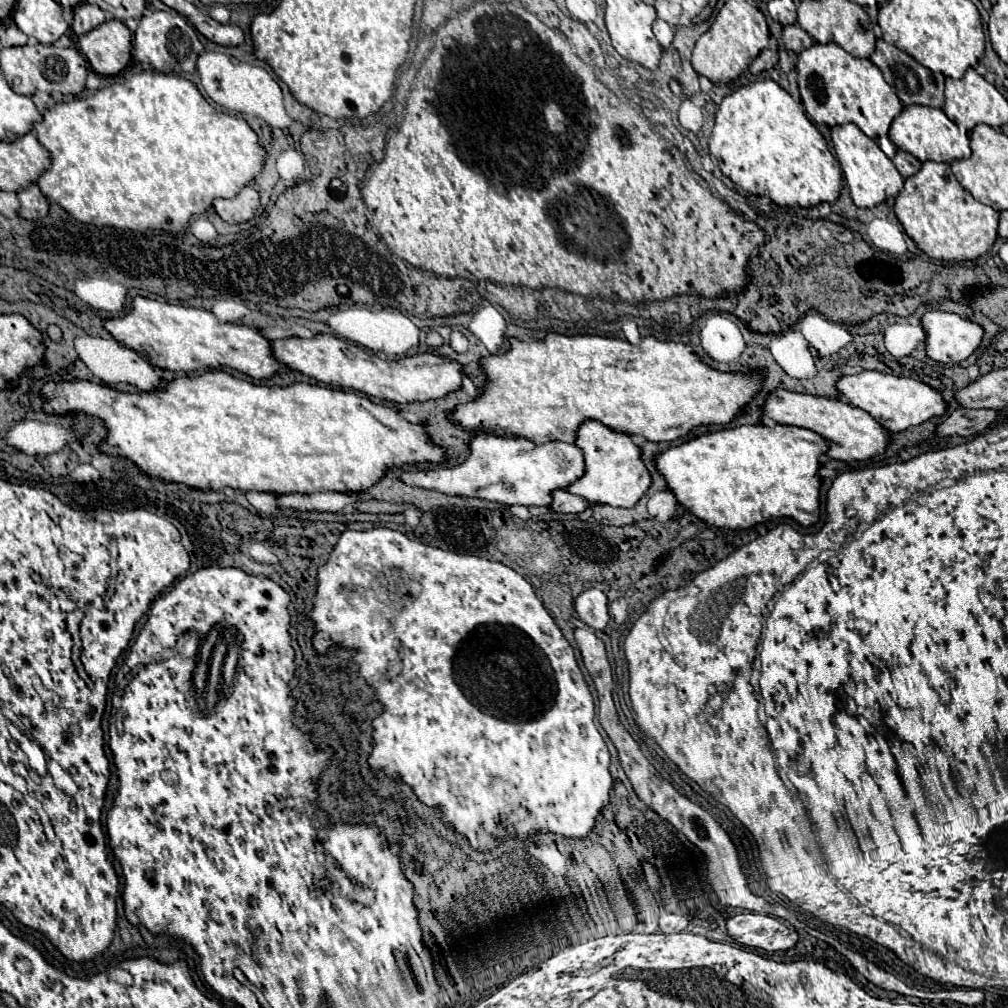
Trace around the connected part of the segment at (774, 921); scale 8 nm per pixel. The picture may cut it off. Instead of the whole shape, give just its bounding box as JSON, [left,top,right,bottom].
[727,913,797,953]

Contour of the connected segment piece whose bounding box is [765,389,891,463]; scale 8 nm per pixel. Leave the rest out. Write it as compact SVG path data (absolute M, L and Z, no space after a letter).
M777 389L775 393L767 397L765 417L771 417L773 421L781 425L797 425L797 427L805 427L805 429L819 433L821 437L831 441L827 455L839 461L847 461L847 463L865 461L875 455L881 455L887 451L891 443L891 433L885 431L885 427L881 427L867 411L861 411L859 407L853 407L839 399L813 397L813 395Z

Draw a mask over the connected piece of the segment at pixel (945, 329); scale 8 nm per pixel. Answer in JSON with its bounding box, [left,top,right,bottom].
[921,311,985,363]

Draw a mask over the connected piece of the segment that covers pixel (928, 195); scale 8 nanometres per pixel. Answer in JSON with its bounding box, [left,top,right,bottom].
[895,161,999,261]

